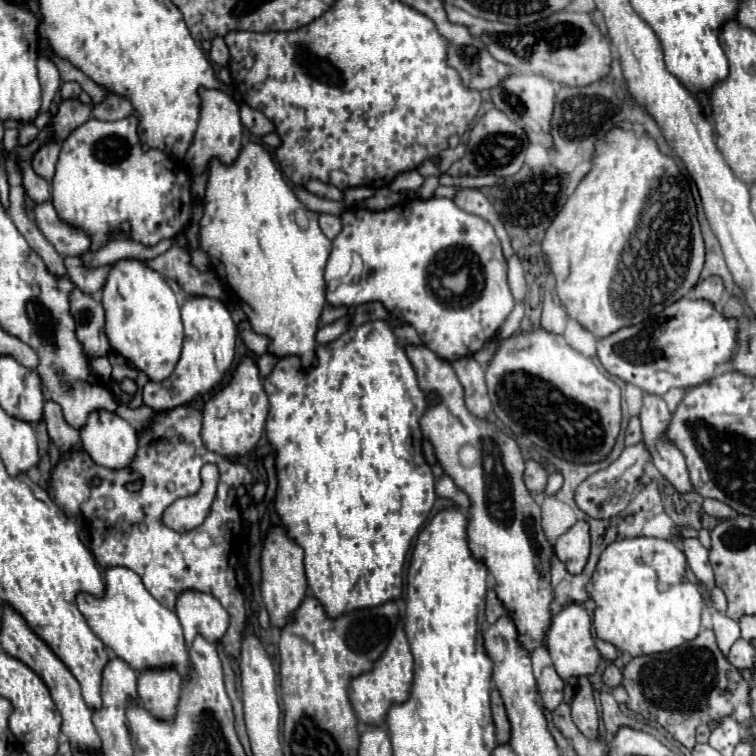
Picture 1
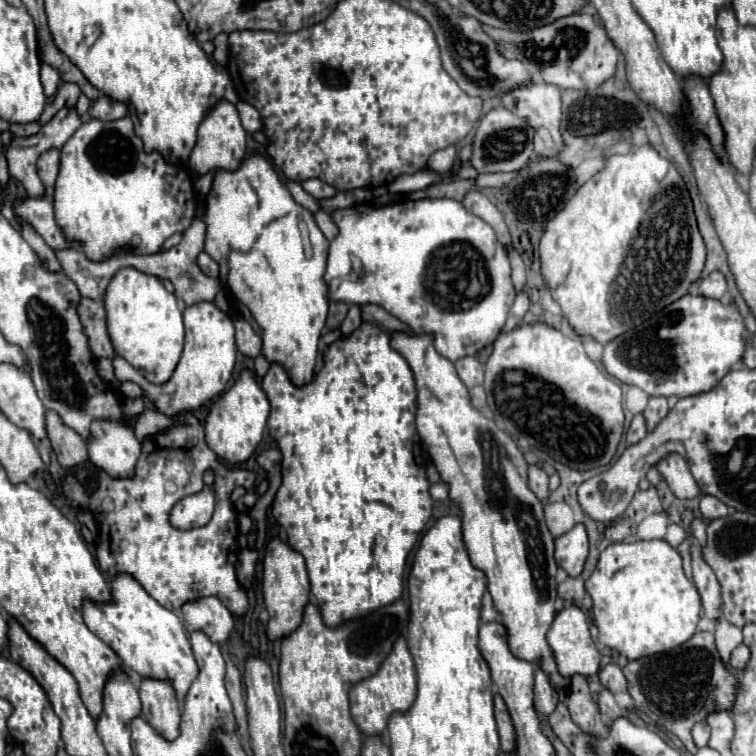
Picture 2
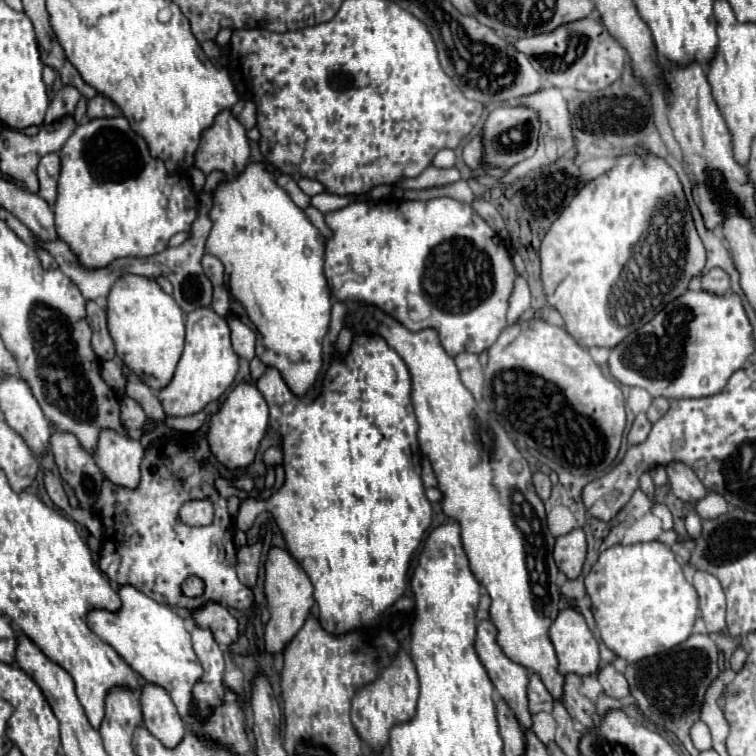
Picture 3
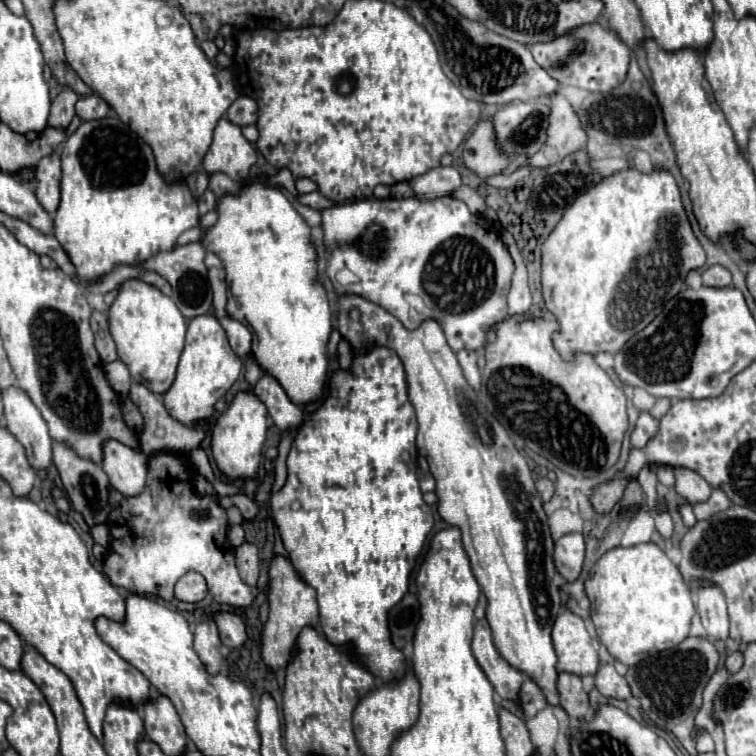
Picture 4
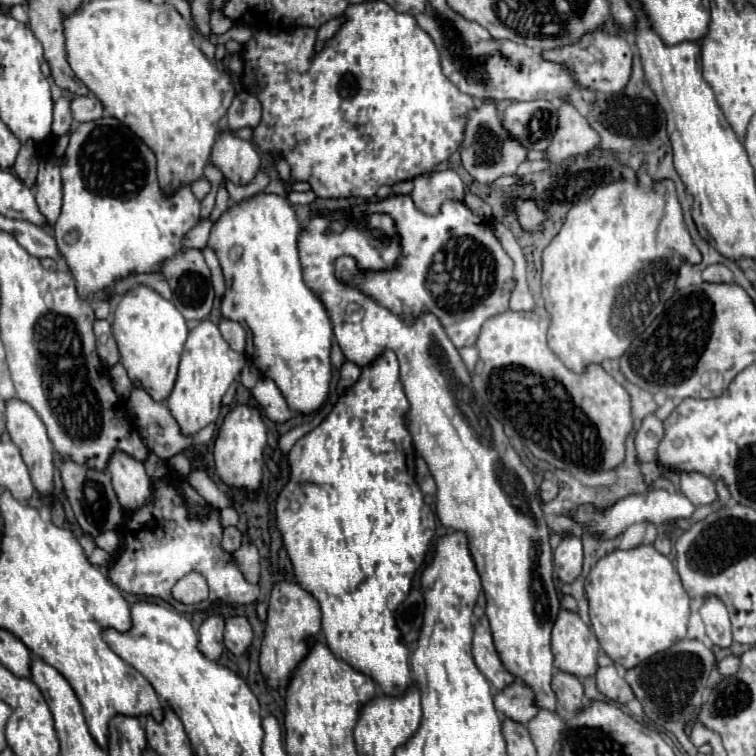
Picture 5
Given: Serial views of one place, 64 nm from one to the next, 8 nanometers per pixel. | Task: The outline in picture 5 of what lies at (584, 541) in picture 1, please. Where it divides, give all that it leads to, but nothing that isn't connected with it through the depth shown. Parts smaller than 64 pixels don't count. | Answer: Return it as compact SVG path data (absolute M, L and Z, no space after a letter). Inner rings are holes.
M564 536L554 550L554 570L562 582L574 582L582 572L582 540L580 536Z

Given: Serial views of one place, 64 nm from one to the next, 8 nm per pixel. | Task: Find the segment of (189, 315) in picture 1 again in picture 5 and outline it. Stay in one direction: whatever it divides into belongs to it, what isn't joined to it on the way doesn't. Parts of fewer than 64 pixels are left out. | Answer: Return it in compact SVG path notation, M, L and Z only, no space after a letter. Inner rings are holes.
M200 320L190 330L186 348L182 352L174 390L166 398L166 404L184 434L194 434L218 418L220 400L226 394L226 390L230 388L230 384L238 378L244 362L246 362L246 356L234 352L226 344L226 340L222 338L222 334L214 322Z

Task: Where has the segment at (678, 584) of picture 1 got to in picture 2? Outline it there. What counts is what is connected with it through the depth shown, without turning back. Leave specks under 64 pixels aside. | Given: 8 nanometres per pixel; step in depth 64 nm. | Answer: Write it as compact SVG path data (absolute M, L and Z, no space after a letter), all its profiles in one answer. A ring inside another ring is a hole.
M666 540L610 544L586 580L586 592L594 600L592 614L598 640L628 660L668 652L684 644L694 636L700 620L700 594L682 572L680 552Z

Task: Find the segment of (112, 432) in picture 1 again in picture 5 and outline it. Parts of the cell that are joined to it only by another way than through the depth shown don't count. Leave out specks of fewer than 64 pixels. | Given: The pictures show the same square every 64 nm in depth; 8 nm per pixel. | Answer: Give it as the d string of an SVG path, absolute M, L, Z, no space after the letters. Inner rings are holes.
M114 450L108 460L106 472L112 478L112 488L124 510L140 508L140 504L148 500L152 488L142 460L136 460L126 452Z

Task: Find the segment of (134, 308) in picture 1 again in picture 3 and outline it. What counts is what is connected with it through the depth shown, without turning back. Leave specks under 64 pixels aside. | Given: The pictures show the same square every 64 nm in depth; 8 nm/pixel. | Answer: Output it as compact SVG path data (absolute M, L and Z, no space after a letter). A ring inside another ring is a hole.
M124 274L108 294L108 330L118 358L152 390L168 386L184 348L184 312L154 278Z

